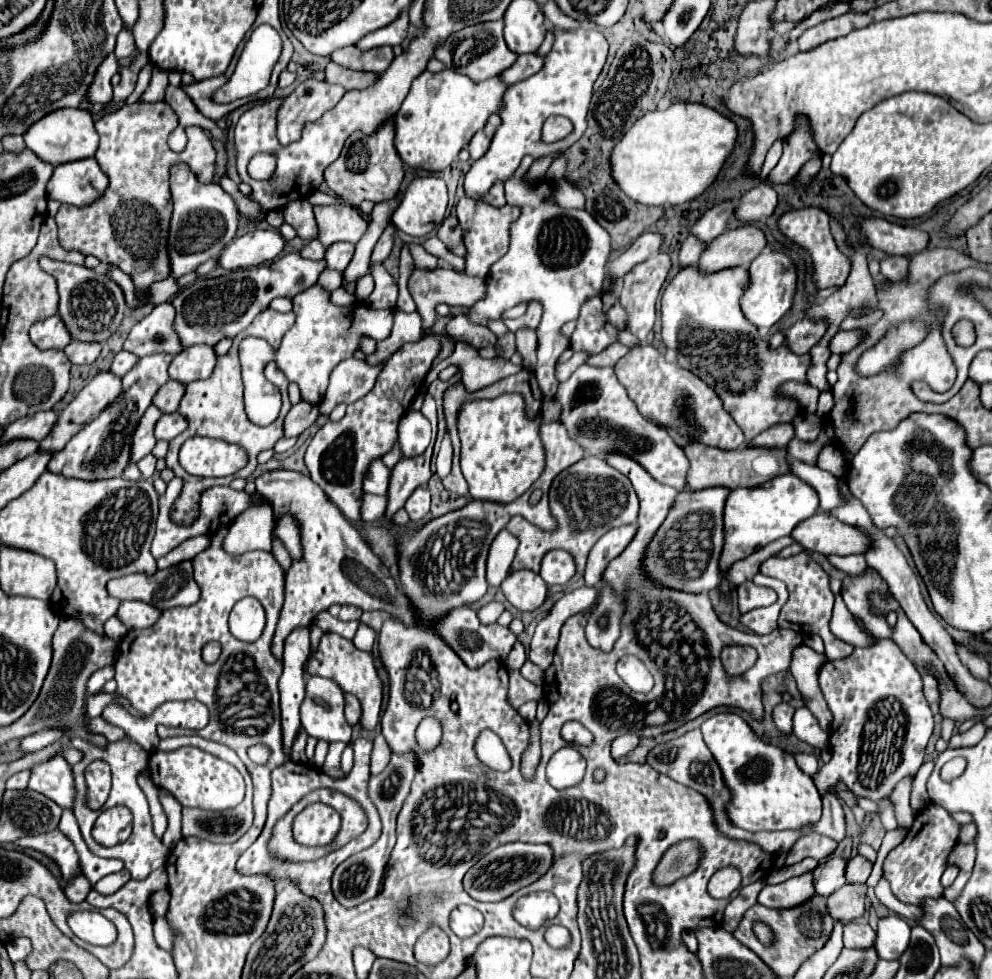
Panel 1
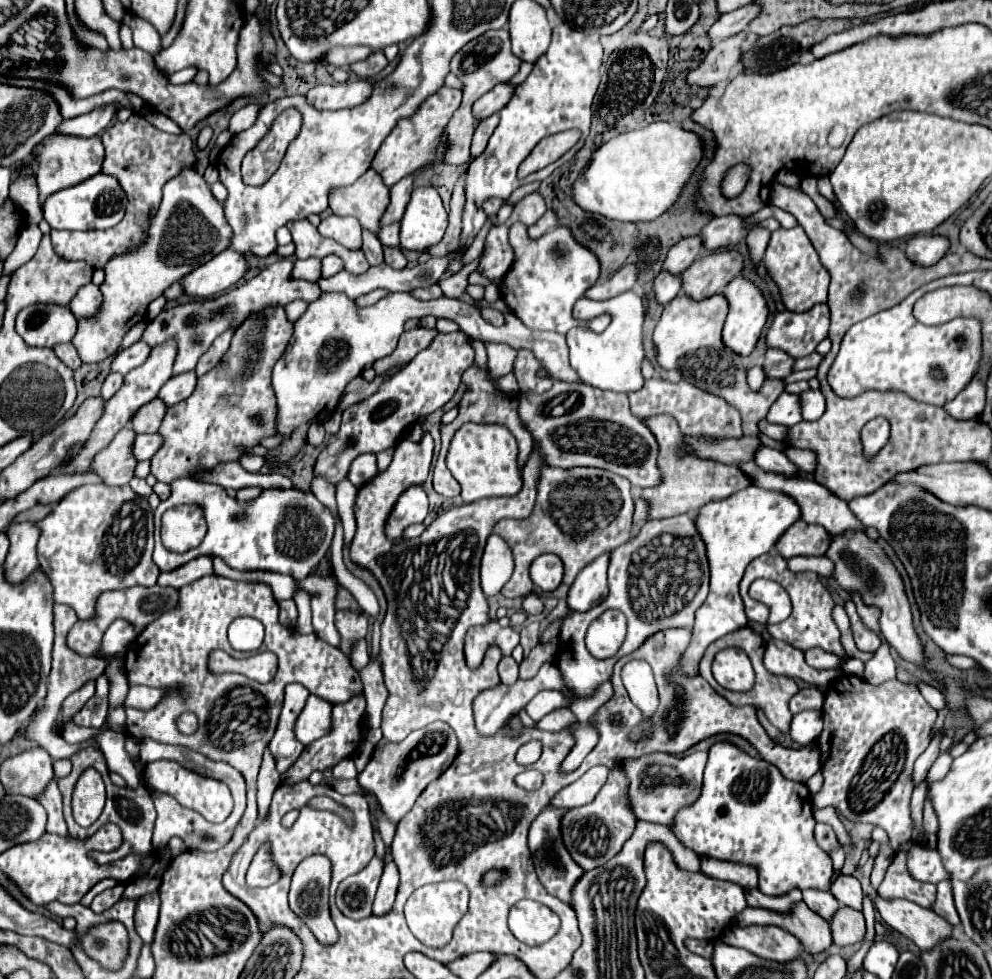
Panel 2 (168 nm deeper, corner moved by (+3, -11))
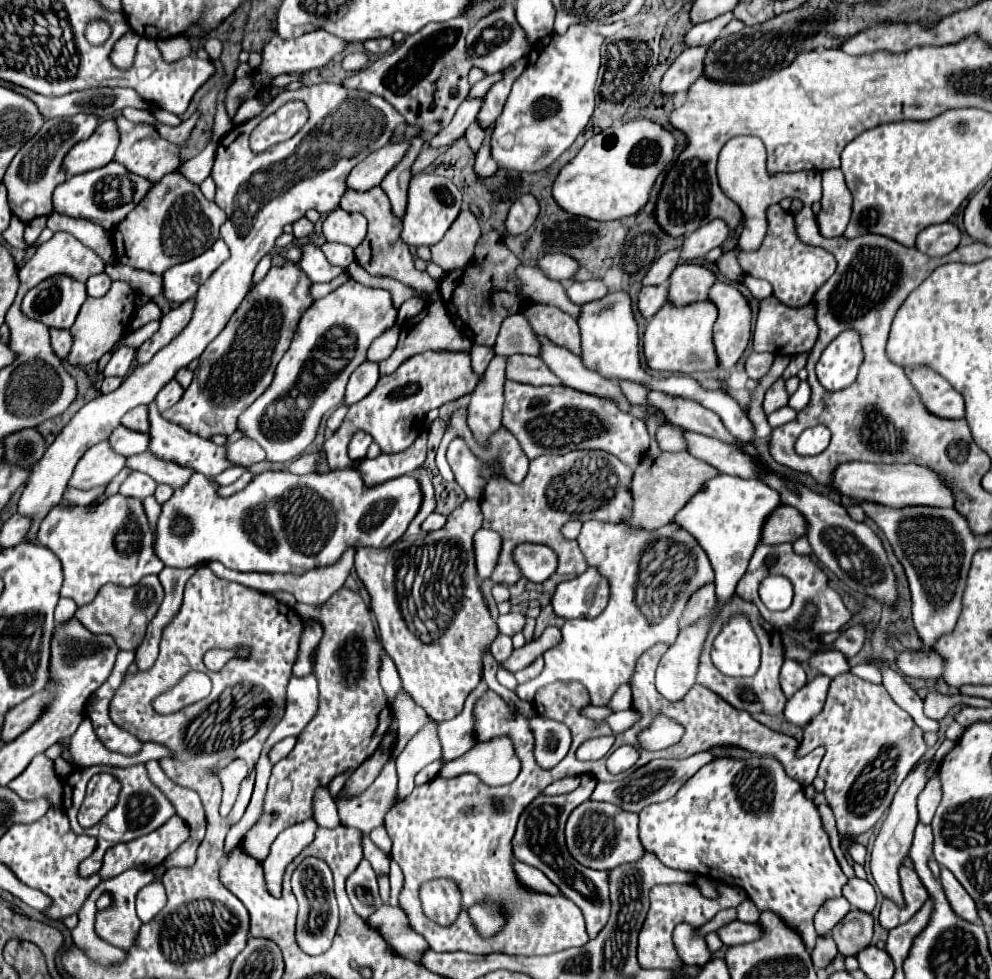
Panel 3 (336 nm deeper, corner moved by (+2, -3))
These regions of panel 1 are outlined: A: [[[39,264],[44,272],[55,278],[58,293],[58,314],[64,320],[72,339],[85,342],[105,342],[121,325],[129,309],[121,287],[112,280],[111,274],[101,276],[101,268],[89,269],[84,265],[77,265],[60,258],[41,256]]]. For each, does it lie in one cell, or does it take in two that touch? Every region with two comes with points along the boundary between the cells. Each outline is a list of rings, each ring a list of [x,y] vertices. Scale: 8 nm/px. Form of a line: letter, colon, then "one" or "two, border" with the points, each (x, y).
A: one

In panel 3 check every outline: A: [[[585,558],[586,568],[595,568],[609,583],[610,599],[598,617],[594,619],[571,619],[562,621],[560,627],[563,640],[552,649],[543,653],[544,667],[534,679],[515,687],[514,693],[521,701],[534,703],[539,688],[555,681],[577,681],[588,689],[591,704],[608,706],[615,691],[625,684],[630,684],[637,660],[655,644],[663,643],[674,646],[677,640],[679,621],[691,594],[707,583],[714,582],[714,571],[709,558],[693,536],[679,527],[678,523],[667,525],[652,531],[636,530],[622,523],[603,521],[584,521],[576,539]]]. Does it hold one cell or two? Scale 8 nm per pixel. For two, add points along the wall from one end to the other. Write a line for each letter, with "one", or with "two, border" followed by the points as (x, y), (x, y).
A: one

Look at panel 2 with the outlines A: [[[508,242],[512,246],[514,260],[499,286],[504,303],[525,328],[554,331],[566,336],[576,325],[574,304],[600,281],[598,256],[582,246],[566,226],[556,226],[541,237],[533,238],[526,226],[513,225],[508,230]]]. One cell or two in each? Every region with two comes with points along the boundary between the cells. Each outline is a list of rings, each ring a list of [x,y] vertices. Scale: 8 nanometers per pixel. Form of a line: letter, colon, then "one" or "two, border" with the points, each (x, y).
A: one

